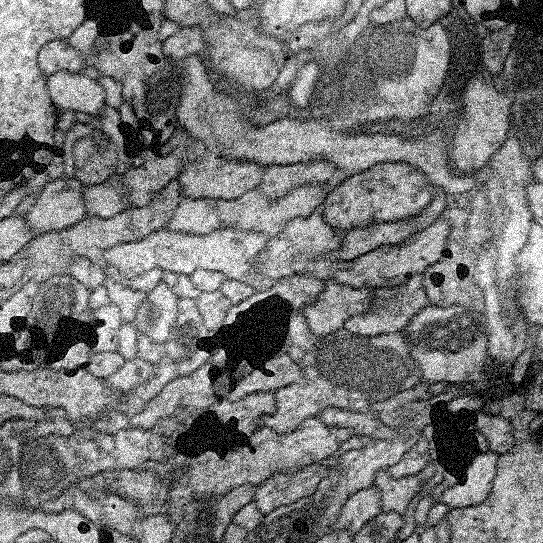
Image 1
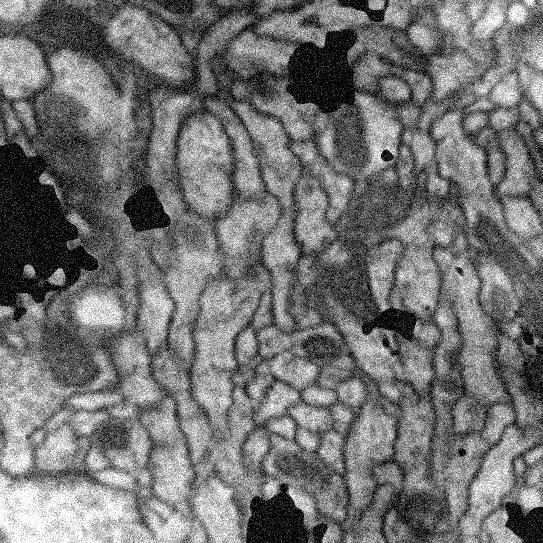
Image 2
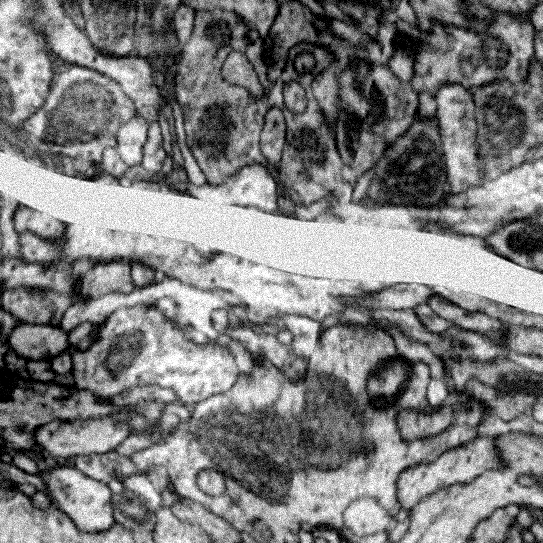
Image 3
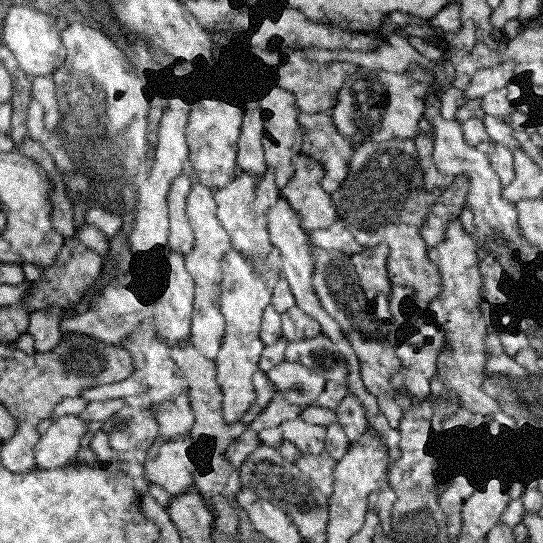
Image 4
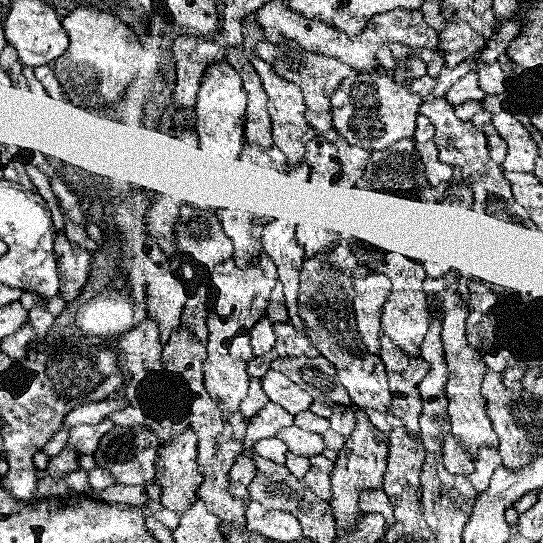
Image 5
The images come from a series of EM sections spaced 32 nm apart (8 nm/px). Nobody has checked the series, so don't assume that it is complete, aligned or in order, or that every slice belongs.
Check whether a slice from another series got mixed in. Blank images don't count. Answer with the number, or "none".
3

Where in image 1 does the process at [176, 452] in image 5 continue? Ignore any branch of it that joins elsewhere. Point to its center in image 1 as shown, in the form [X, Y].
[59, 205]

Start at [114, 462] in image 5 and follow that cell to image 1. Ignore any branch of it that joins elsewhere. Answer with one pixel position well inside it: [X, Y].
[94, 158]

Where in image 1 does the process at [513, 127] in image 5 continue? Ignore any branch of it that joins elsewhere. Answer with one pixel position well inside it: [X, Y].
[393, 497]

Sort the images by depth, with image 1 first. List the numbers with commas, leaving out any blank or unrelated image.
1, 4, 2, 5

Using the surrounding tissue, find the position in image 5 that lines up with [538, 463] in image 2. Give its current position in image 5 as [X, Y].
[529, 512]

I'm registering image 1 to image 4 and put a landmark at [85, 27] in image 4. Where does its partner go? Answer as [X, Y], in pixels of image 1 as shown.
[450, 46]

